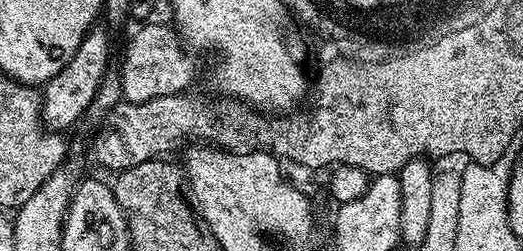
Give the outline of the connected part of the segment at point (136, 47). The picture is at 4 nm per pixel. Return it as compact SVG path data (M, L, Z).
M145 23L137 27L133 38L125 45L125 58L119 68L122 98L133 103L185 93L193 81L193 65L188 57L190 54L180 36L168 24L153 24Z

